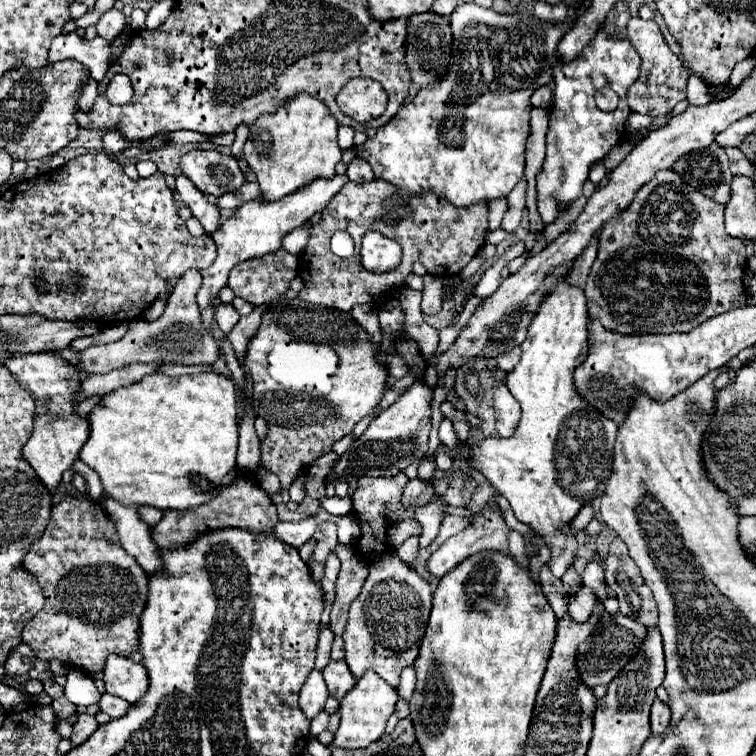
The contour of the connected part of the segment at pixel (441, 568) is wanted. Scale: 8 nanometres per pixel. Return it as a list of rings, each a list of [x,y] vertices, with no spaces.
[[[489,506],[489,508],[481,510],[481,512],[477,512],[475,518],[471,518],[471,528],[465,528],[463,532],[447,538],[445,544],[439,546],[439,548],[431,554],[431,558],[429,558],[429,562],[427,562],[427,568],[429,568],[431,574],[435,574],[435,576],[441,578],[441,576],[445,576],[449,570],[453,570],[461,560],[465,560],[467,556],[477,554],[477,552],[481,552],[481,550],[507,552],[507,534],[509,534],[509,528],[507,528],[503,516]]]

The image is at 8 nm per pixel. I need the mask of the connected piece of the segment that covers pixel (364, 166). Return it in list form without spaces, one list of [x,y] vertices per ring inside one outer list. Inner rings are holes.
[[[355,158],[351,164],[349,164],[349,168],[347,168],[347,176],[349,176],[349,180],[353,180],[353,182],[369,182],[371,178],[373,178],[373,170],[371,170],[371,166],[363,160],[363,158]]]

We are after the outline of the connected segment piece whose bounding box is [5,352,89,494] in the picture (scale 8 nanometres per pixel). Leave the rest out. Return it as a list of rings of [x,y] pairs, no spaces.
[[[25,354],[25,356],[11,356],[7,358],[5,366],[9,368],[11,376],[19,380],[19,384],[35,396],[37,402],[37,414],[35,414],[35,428],[29,438],[29,442],[23,448],[23,458],[33,466],[37,476],[43,480],[47,490],[53,494],[57,484],[61,482],[61,474],[71,468],[71,464],[77,460],[81,446],[87,442],[89,436],[89,424],[87,418],[81,418],[75,410],[75,402],[71,396],[79,390],[81,376],[75,366],[71,366],[65,358],[59,354]]]

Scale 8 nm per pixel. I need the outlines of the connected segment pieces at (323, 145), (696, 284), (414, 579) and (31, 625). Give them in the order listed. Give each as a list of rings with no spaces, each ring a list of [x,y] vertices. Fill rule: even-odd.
[[[299,94],[279,106],[273,114],[259,116],[255,124],[249,124],[243,156],[249,168],[257,174],[257,182],[263,190],[261,198],[273,202],[315,178],[335,176],[335,166],[343,154],[337,144],[337,128],[337,120],[331,116],[329,108],[309,94]]]
[[[671,168],[655,172],[655,176],[639,188],[633,202],[623,212],[619,212],[615,218],[611,218],[607,224],[603,224],[603,228],[599,232],[599,252],[597,252],[595,264],[589,272],[587,286],[585,286],[589,320],[599,320],[603,324],[603,328],[617,332],[617,334],[673,334],[673,332],[691,332],[695,326],[699,326],[707,318],[719,316],[731,308],[743,308],[747,304],[747,294],[743,288],[743,240],[731,238],[725,232],[723,210],[725,210],[725,206],[703,196],[699,190],[691,188],[689,184],[683,184],[683,178],[677,172],[673,172]]]
[[[395,552],[371,562],[369,578],[359,598],[349,608],[347,628],[343,632],[345,662],[355,678],[365,670],[375,670],[393,688],[399,686],[401,670],[411,666],[419,654],[425,626],[431,612],[431,588],[425,578],[409,570]]]
[[[67,496],[63,502],[55,504],[43,536],[29,548],[23,566],[35,574],[45,594],[45,606],[23,628],[23,642],[33,648],[37,658],[45,662],[57,658],[63,664],[73,664],[73,668],[97,674],[105,668],[109,654],[127,658],[131,652],[139,650],[139,618],[147,602],[149,576],[139,568],[139,562],[123,550],[115,524],[111,524],[99,502]]]

